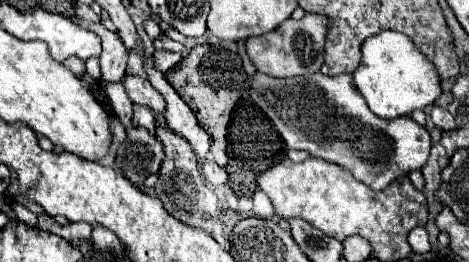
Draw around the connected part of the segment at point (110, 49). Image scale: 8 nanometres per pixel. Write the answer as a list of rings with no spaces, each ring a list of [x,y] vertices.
[[[77,16],[68,17],[68,19],[87,30],[93,30],[101,42],[103,42],[103,52],[101,52],[101,72],[103,72],[103,80],[105,82],[119,82],[125,76],[125,68],[127,68],[127,58],[129,58],[129,50],[125,48],[123,40],[119,38],[117,32],[107,30],[103,24],[93,24],[93,22],[85,22],[83,18]]]

